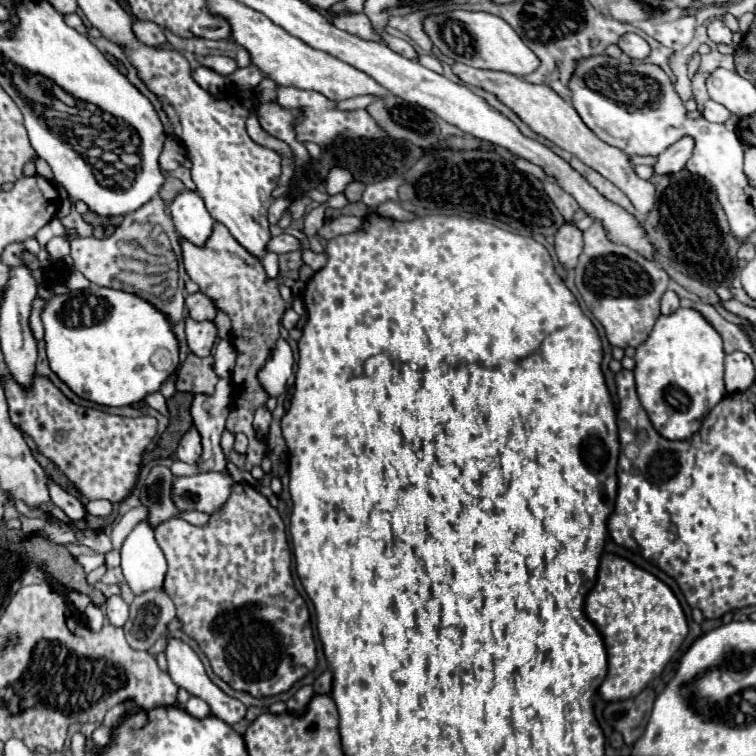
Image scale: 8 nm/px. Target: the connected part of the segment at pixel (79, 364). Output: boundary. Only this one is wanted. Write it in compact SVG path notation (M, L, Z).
M92 284L86 290L68 290L46 300L42 308L46 356L52 372L80 398L100 406L128 406L140 402L146 394L158 392L160 384L176 372L178 342L172 332L172 322L146 300Z

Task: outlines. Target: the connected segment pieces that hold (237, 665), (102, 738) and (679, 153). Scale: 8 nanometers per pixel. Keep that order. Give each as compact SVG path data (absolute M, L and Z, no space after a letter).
M234 484L232 496L218 512L210 514L206 526L198 528L182 518L170 518L158 524L156 542L168 560L164 592L176 606L176 618L184 626L184 634L200 644L216 676L234 690L264 698L288 692L300 678L314 672L316 648L310 614L292 582L286 526L278 510L258 490L250 484Z
M98 726L90 736L90 740L100 748L106 746L110 742L110 738L112 738L112 728L106 728L106 726Z
M690 136L680 138L676 144L672 144L670 148L666 148L660 156L658 156L658 164L654 166L656 174L672 174L672 172L680 172L684 168L684 164L690 160L694 150L694 140Z

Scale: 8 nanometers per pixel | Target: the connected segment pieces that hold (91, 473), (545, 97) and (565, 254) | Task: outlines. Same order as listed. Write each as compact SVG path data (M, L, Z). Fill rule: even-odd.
M10 376L2 384L10 406L10 420L30 434L38 452L54 462L88 500L106 498L116 504L128 498L138 480L144 450L156 436L156 418L128 418L82 408L70 402L48 378L34 378L30 390L22 390Z
M452 64L452 72L468 86L478 86L484 88L492 94L496 94L508 108L512 108L536 134L546 136L548 140L552 140L556 146L568 150L570 154L578 156L584 164L588 164L590 168L594 168L596 172L600 172L604 178L608 178L612 184L616 184L634 204L634 208L646 216L652 210L654 204L654 184L648 180L642 180L636 176L634 164L630 162L630 158L620 150L614 148L606 142L602 142L578 116L578 112L574 110L574 106L570 102L564 102L556 92L552 92L548 86L536 86L536 84L528 84L518 76L506 74L506 72L494 72L494 70L480 70L480 68L472 68L466 64Z
M564 222L560 226L560 230L556 232L556 254L558 260L566 266L566 268L574 268L578 264L578 256L582 252L582 230L578 230L574 224Z

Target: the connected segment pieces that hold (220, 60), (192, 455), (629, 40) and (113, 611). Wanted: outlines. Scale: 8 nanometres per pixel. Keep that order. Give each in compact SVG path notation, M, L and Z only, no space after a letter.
M204 56L202 58L202 66L212 68L214 72L218 72L222 76L230 76L230 74L234 74L238 70L236 60L228 58L228 56Z
M190 428L182 436L176 456L178 456L178 460L182 460L186 464L196 464L198 462L198 458L202 456L202 444L200 444L200 434L196 432L196 428Z
M634 32L624 34L624 36L618 40L618 46L620 46L622 52L626 52L632 60L644 60L644 58L650 54L648 42L646 42L642 36L634 34Z
M110 596L106 600L106 616L114 626L124 626L128 620L128 604L122 600L122 596Z

